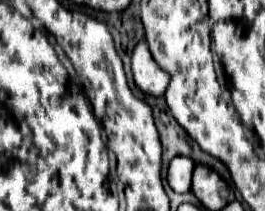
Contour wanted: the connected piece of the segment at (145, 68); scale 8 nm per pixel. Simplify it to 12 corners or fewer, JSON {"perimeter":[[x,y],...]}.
{"perimeter":[[146,41],[132,53],[132,75],[142,93],[162,97],[170,75],[154,63]]}

